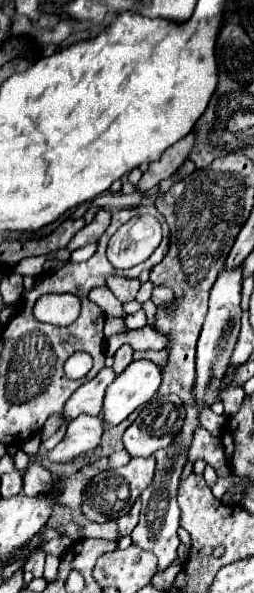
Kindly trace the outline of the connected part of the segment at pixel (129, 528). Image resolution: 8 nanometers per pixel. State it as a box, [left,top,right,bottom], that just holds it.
[117,500,139,536]

